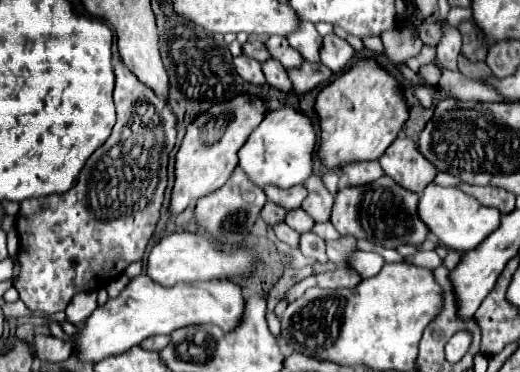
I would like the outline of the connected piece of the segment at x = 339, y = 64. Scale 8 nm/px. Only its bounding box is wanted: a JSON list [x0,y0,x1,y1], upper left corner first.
[319,33,355,73]

